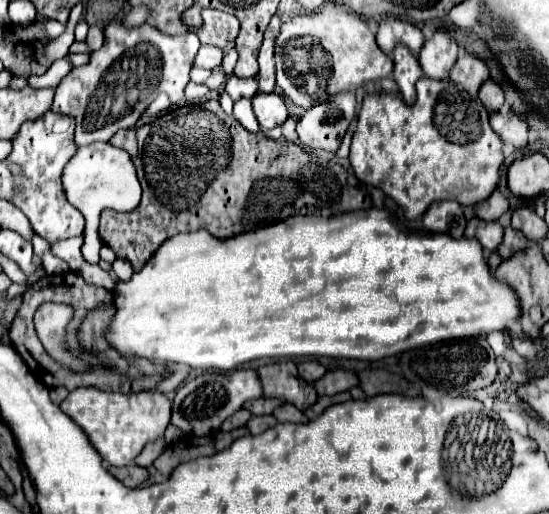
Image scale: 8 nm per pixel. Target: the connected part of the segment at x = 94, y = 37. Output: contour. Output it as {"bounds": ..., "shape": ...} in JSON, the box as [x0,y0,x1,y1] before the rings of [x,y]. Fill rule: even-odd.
{"bounds":[85,25,103,51],"shape":[[[97,25],[89,27],[89,35],[87,35],[87,39],[85,39],[85,41],[89,43],[89,51],[99,49],[99,47],[103,45],[103,31],[101,31]]]}

